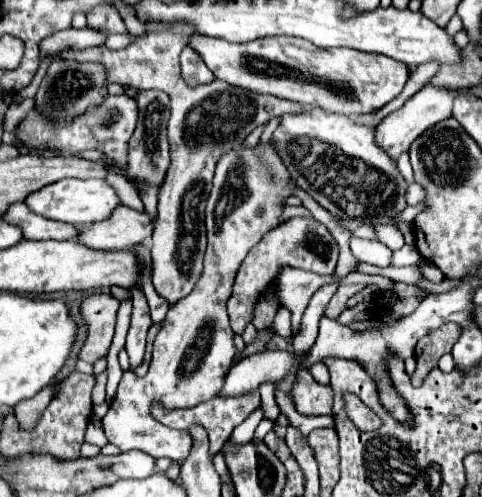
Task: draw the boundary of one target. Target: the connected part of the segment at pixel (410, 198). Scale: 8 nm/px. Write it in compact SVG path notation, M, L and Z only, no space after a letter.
M413 183L413 185L409 185L407 187L407 193L405 193L405 201L407 201L407 205L417 205L417 203L421 203L423 201L423 195L425 191L417 185L417 183Z

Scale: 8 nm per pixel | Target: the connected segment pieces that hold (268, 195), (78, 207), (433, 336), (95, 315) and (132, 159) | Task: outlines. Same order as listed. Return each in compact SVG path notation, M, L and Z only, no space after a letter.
M269 143L261 149L235 147L219 159L205 209L209 245L203 273L191 295L169 309L163 329L153 343L153 359L147 375L143 379L133 373L123 375L117 397L101 421L109 443L117 445L121 451L139 447L155 459L171 457L177 463L187 459L193 441L191 435L159 423L151 415L151 405L157 401L165 411L173 411L179 407L193 407L219 393L237 351L225 309L235 273L249 249L257 245L269 229L281 223L281 201L291 195L291 185L291 175Z
M61 179L57 183L51 183L31 195L27 195L25 205L31 207L37 215L43 215L47 219L57 219L63 223L75 223L85 225L93 221L103 221L109 217L109 213L119 205L119 197L111 185L107 185L103 179Z
M445 323L443 327L439 327L437 331L429 333L427 337L423 337L417 343L417 369L413 373L413 385L421 385L423 379L427 377L427 373L437 367L437 361L441 359L441 355L451 353L453 345L457 343L461 335L461 327L455 323Z
M91 293L81 301L81 317L87 325L87 337L79 349L79 359L95 363L109 351L115 333L115 315L119 299L111 293Z
M139 91L135 101L139 105L139 123L129 141L129 163L125 175L135 189L159 187L169 167L169 143L167 143L167 119L171 115L169 95L163 91Z

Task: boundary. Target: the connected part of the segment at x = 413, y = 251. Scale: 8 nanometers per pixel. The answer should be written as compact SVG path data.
M403 245L403 249L393 253L393 265L403 267L403 265L417 265L421 261L421 255L415 245Z

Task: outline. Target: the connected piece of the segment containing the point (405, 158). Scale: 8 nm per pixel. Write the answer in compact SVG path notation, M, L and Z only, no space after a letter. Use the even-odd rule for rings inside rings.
M403 153L397 159L397 167L399 167L401 175L407 179L407 183L413 183L415 181L415 175L413 175L413 169L411 169L411 163L409 163L409 153Z

